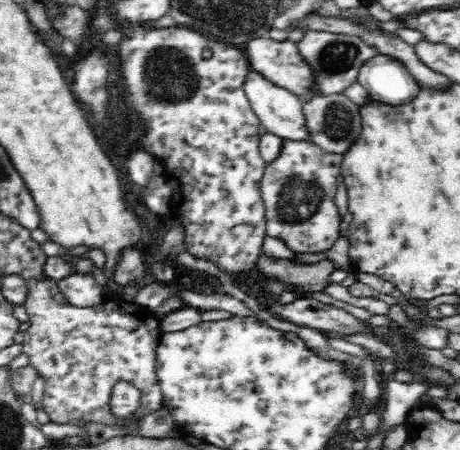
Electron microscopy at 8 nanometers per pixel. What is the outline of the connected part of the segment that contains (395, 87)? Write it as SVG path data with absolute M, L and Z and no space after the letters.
M379 55L369 59L358 73L358 82L369 92L370 99L389 105L405 105L411 103L423 89L407 67L398 60L392 59L389 55Z

